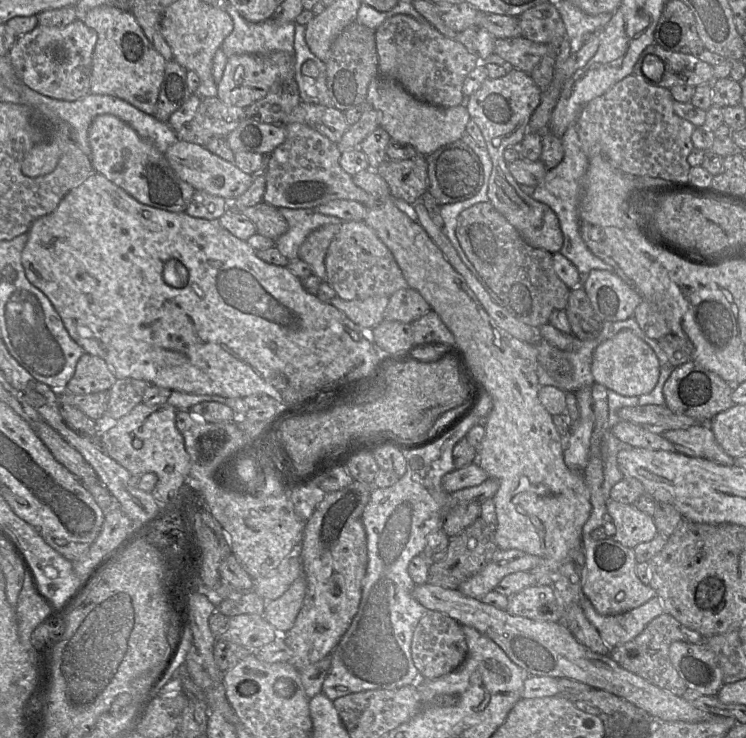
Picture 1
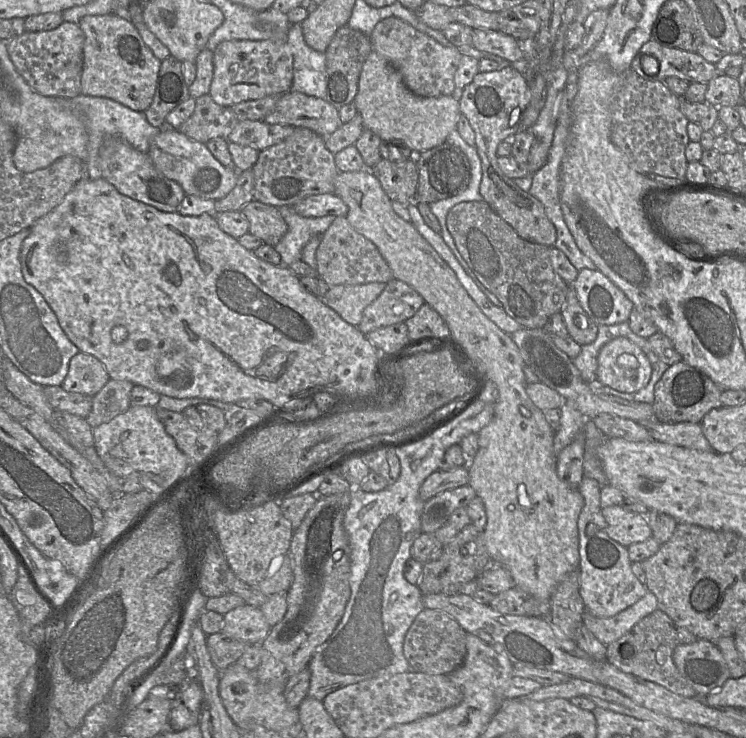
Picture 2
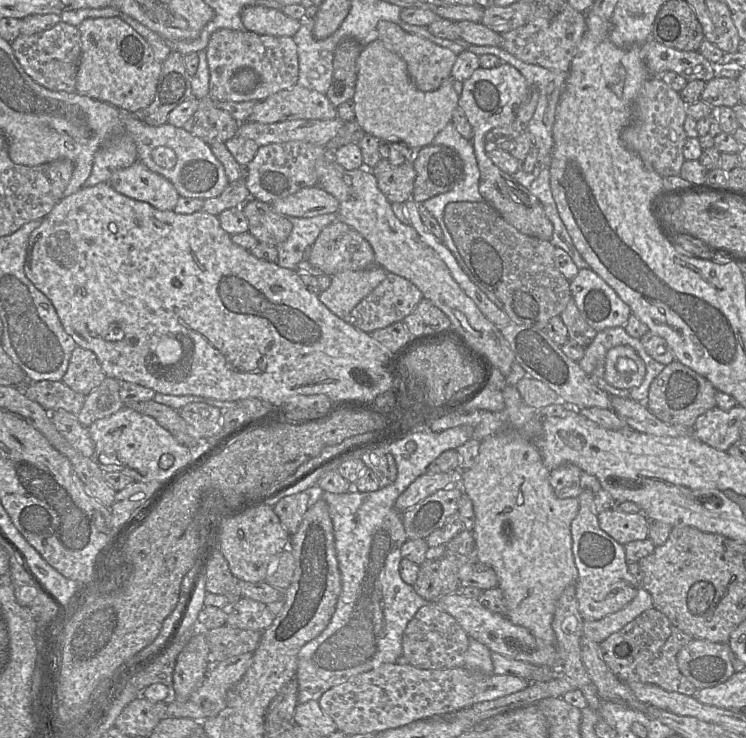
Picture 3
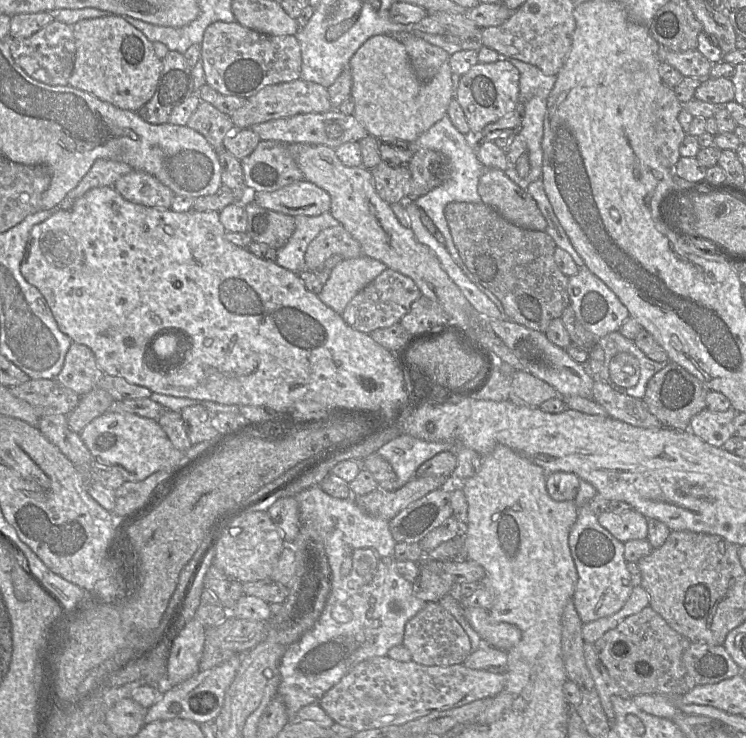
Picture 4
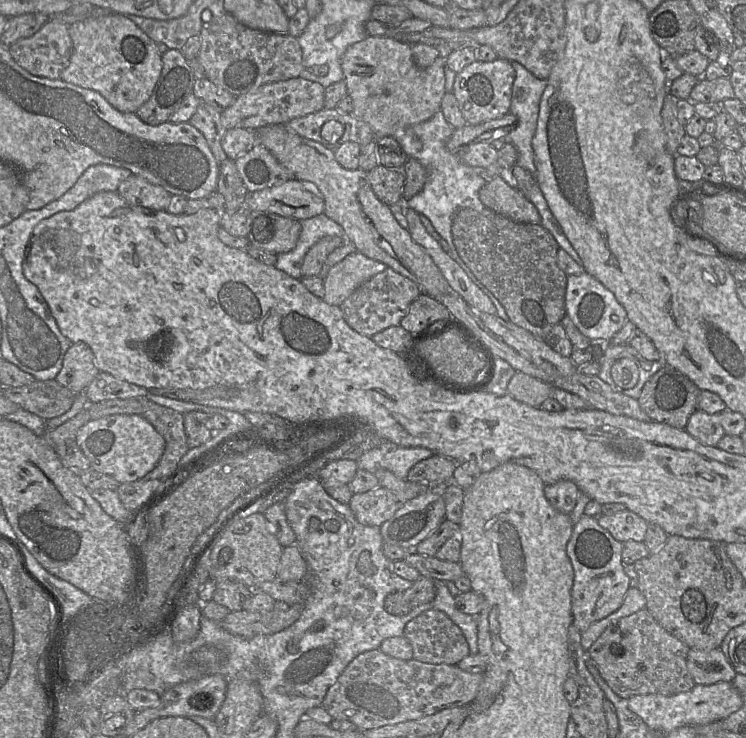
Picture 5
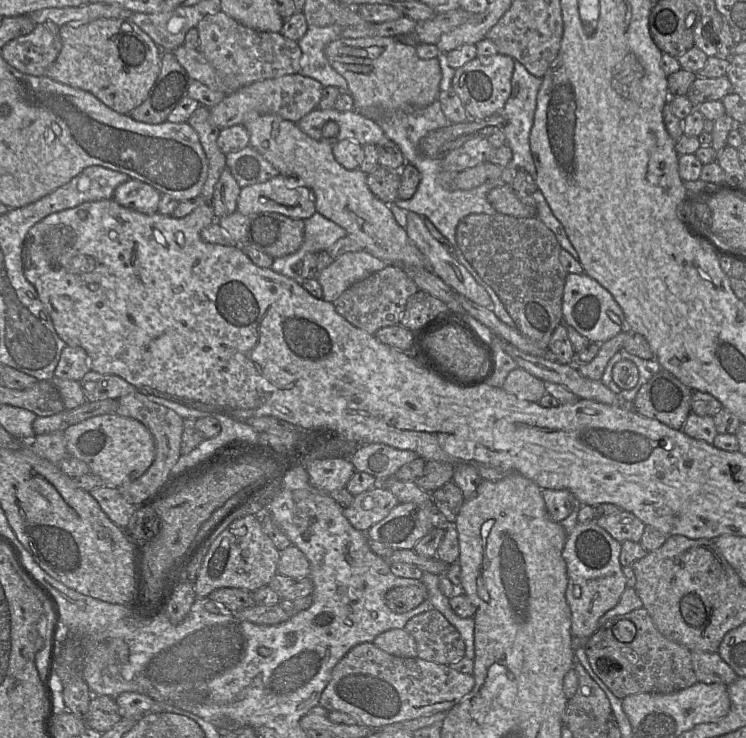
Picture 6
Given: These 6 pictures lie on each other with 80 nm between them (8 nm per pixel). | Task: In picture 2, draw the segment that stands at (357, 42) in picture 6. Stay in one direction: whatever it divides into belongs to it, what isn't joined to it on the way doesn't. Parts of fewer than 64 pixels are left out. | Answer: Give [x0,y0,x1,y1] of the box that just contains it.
[353,52,461,152]

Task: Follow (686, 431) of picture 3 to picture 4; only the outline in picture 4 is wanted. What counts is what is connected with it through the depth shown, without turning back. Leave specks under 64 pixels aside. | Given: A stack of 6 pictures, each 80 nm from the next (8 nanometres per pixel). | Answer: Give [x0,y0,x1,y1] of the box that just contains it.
[592,380,663,429]

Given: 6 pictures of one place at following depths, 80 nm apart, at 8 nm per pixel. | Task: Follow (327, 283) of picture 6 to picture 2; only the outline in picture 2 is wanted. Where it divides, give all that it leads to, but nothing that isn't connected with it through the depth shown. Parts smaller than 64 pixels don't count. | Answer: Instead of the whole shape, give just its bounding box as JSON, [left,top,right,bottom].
[320,282,385,327]

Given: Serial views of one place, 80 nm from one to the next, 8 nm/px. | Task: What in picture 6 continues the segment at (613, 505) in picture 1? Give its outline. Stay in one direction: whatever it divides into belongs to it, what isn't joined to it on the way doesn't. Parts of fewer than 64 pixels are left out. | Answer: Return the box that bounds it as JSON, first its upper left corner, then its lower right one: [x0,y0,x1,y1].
[595,511,646,543]

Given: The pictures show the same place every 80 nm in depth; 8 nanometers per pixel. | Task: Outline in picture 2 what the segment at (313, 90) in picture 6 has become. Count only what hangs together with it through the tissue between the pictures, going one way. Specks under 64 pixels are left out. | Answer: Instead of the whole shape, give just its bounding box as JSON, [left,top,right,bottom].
[264,90,342,138]

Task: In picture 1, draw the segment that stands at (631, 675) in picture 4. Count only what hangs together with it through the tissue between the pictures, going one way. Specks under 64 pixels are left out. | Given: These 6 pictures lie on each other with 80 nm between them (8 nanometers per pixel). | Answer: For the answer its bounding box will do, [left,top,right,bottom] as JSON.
[609,612,704,696]

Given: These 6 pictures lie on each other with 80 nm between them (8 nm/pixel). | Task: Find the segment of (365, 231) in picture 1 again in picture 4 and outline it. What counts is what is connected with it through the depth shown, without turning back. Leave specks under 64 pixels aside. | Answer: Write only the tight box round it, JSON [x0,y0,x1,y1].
[305,225,363,272]

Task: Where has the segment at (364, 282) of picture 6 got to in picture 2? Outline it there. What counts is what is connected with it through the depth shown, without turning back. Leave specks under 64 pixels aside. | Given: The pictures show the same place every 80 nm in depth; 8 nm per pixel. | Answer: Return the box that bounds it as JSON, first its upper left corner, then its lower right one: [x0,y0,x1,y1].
[357,278,426,335]

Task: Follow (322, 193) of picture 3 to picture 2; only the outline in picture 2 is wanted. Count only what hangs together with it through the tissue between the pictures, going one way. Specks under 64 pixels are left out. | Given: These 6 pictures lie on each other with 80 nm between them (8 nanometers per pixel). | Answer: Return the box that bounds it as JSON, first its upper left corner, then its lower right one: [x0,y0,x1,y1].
[292,193,348,217]

